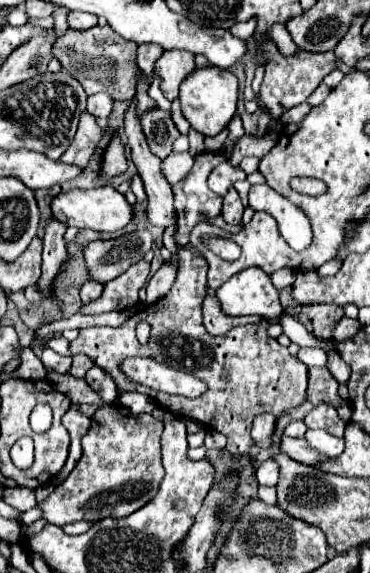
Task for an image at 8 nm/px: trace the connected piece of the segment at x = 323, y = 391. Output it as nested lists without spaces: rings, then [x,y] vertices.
[[[310,368],[310,394],[306,398],[306,406],[302,406],[302,410],[294,410],[294,414],[286,414],[286,418],[278,418],[276,436],[282,436],[288,422],[302,420],[314,406],[318,406],[322,402],[328,402],[332,406],[340,404],[338,382],[330,374],[328,368]]]

